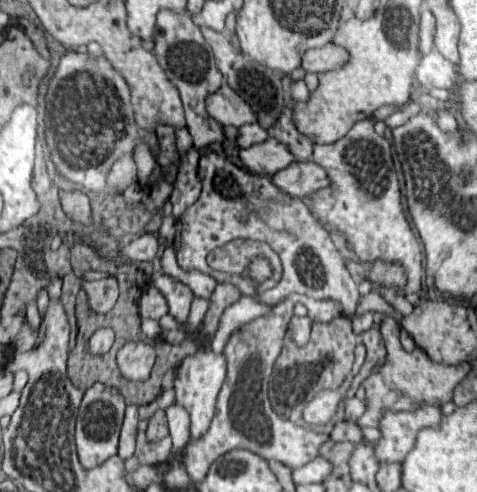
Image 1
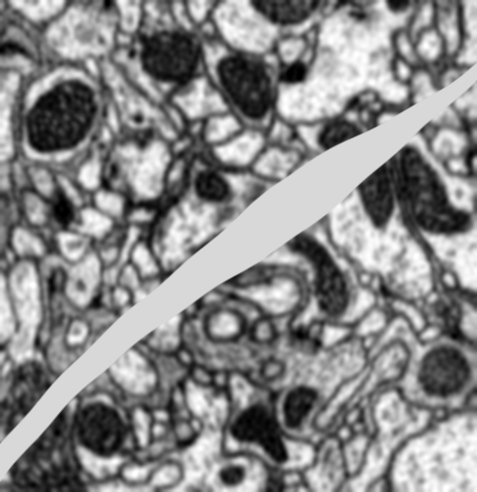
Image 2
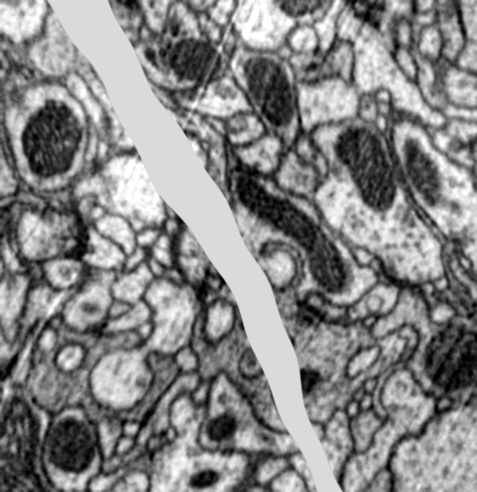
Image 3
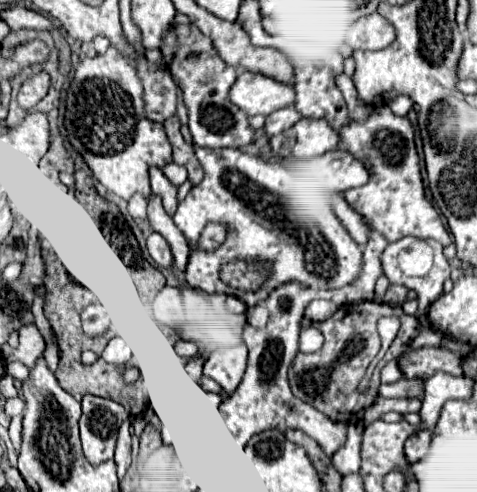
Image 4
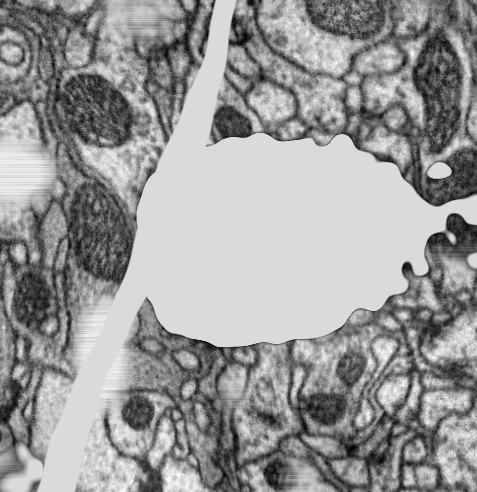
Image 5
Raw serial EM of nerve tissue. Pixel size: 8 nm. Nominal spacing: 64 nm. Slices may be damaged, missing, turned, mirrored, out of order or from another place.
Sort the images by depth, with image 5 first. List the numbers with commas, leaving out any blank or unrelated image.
5, 4, 1, 2, 3

